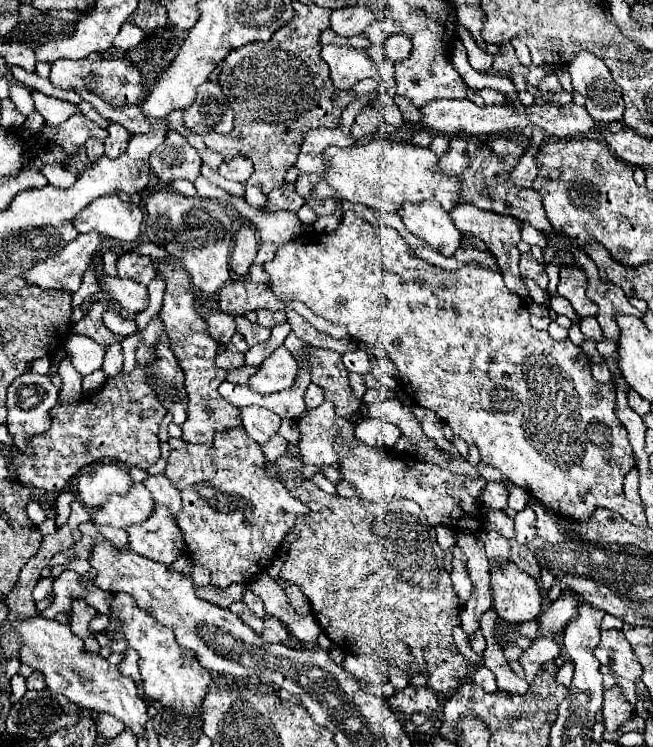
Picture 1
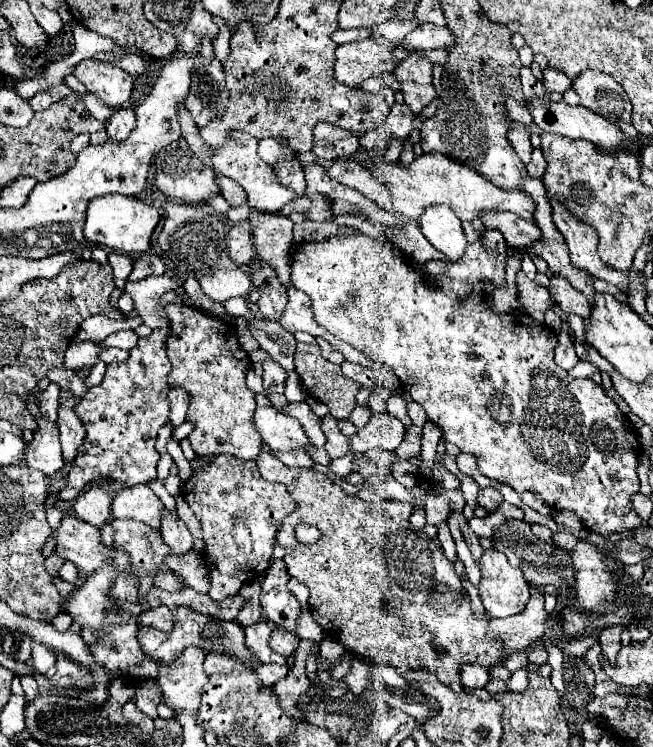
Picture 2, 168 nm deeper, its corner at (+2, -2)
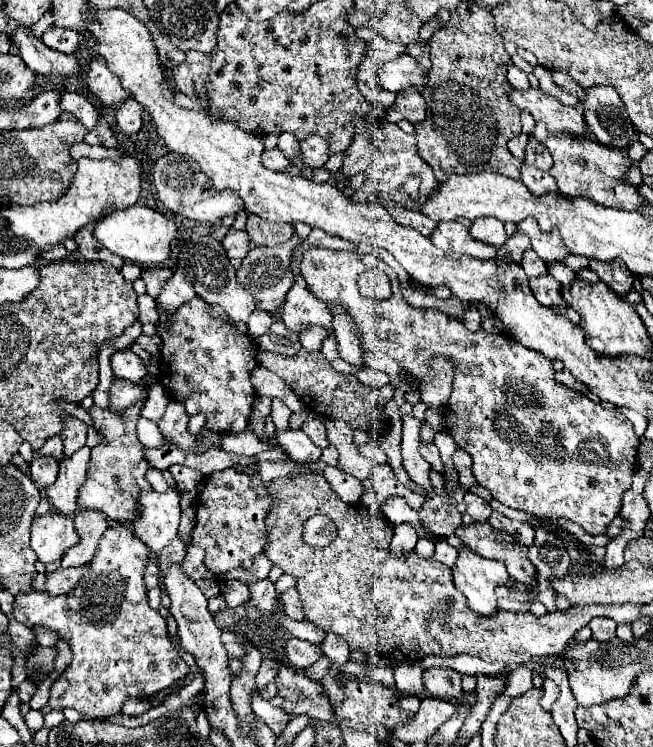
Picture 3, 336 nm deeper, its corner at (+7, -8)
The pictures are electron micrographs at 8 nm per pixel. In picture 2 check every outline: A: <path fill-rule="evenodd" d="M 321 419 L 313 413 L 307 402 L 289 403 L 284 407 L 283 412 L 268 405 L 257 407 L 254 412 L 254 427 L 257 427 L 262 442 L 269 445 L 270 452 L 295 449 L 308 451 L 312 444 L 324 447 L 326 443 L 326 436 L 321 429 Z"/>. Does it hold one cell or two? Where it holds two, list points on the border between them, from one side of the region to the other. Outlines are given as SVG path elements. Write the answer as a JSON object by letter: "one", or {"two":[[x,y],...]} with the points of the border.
{"A":{"two":[[283,412],[291,415],[300,424],[312,443]]}}

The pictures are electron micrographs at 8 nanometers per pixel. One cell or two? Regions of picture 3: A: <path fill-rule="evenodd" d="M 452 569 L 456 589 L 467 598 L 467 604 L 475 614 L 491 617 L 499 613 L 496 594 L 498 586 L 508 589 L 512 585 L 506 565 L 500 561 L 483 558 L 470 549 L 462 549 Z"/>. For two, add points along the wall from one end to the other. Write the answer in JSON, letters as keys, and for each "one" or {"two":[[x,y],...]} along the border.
{"A":"one"}

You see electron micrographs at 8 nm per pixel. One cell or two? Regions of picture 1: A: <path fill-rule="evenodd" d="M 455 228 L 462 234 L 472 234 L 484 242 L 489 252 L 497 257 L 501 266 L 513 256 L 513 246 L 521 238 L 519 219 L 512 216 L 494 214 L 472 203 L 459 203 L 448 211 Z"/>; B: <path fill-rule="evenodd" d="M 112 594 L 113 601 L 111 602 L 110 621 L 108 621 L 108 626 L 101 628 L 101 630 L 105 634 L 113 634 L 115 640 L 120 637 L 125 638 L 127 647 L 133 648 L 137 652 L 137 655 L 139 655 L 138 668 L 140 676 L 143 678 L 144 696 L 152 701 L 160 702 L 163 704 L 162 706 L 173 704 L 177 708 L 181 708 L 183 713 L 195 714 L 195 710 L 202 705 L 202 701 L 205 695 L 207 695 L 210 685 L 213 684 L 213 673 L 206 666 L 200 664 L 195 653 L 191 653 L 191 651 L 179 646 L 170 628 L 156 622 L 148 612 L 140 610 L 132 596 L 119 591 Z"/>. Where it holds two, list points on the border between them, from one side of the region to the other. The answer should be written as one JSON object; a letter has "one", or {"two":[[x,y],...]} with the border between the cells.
{"A":"one","B":"one"}

